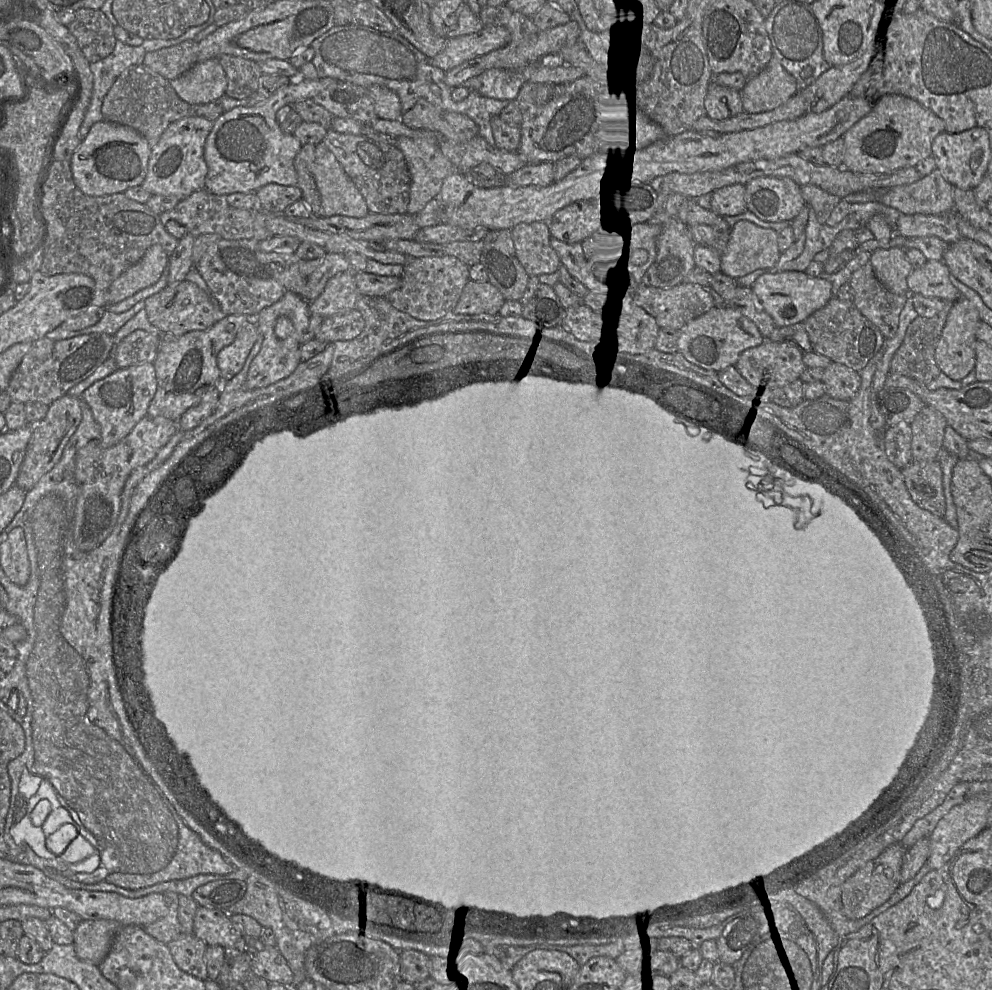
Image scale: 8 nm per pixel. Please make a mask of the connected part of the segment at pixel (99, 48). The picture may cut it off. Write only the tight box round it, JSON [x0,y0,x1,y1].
[67,8,114,63]

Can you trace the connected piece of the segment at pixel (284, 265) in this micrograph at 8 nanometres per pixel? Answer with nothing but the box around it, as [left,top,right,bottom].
[194,238,307,318]

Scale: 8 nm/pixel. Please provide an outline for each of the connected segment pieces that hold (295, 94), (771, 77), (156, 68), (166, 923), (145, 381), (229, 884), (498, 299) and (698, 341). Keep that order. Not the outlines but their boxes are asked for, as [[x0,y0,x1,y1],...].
[[204,77,337,195],[741,58,798,113],[143,40,198,81],[141,892,181,944],[82,362,157,447],[191,880,245,911],[453,280,505,315],[677,305,764,372]]

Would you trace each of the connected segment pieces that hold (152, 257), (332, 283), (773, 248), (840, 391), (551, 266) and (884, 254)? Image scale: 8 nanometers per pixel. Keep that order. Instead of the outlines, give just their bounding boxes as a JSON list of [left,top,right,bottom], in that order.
[[107,244,169,304],[309,270,360,317],[720,221,781,279],[821,362,861,400],[511,222,560,276],[870,247,913,292]]

